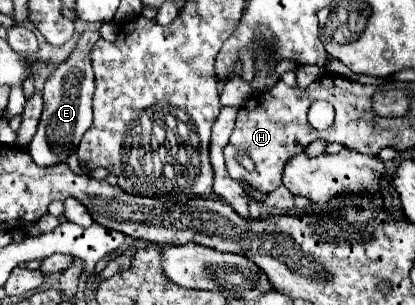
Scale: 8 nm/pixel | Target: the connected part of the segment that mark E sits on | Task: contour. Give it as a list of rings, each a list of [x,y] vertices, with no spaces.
[[[99,32],[81,34],[71,56],[65,62],[61,62],[45,82],[45,90],[43,90],[45,108],[41,114],[37,134],[35,134],[33,142],[29,144],[29,154],[33,156],[37,166],[47,168],[51,164],[65,162],[77,150],[83,134],[91,128],[91,122],[93,122],[91,100],[93,100],[95,84],[93,84],[89,52],[97,40],[99,40]]]

